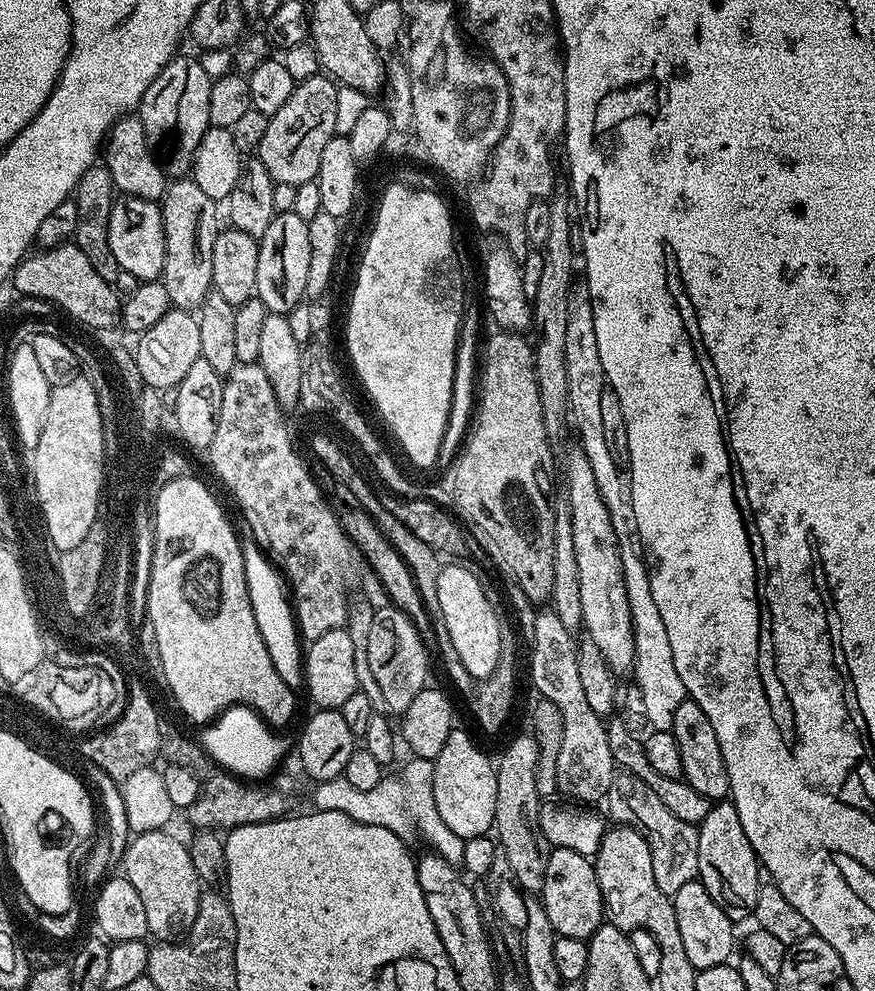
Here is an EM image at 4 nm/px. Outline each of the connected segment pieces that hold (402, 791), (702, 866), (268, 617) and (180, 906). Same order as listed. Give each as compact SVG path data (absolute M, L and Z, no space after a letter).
M417 758L409 759L409 761L409 764L401 770L400 776L381 775L378 786L374 786L371 790L354 790L354 786L350 786L350 782L346 782L343 776L333 780L319 781L313 787L316 789L312 792L311 807L318 812L346 814L350 818L354 818L354 822L362 822L366 826L382 826L401 838L420 835L432 847L429 849L435 855L446 858L446 862L460 866L462 865L464 840L458 834L454 834L454 830L450 830L450 826L446 826L446 822L442 822L442 817L438 814L438 806L434 803L434 786L432 785L434 782L434 763L431 760Z
M720 802L709 807L706 818L700 821L698 834L698 879L706 886L710 898L722 906L722 910L733 922L749 919L750 913L758 902L758 894L762 887L762 865L756 858L754 846L750 846L750 838L746 838L746 830L742 830L742 822L738 814L727 803Z
M239 521L236 526L240 537L240 548L243 550L243 566L246 571L247 592L250 594L251 606L254 609L255 622L261 631L262 640L266 643L266 650L270 653L270 660L278 673L296 674L303 671L303 649L300 641L299 629L296 627L295 613L286 595L283 576L258 547L253 538L250 524Z
M169 831L139 832L124 852L123 875L138 891L146 911L149 935L160 942L179 939L197 917L202 885L194 871L188 847Z

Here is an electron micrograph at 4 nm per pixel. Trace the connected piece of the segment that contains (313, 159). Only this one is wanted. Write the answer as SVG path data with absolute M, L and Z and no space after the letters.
M318 73L295 85L295 88L282 108L269 117L262 140L256 151L257 161L266 166L273 183L296 187L315 181L318 165L321 162L323 147L335 133L337 94L339 87L328 75Z

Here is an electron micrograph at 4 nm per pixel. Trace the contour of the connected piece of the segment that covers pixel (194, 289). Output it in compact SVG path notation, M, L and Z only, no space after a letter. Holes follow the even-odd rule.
M176 178L167 185L160 213L166 238L166 262L162 282L174 308L199 309L213 291L214 242L221 227L216 217L217 201L212 200L191 178ZM220 224L220 225L219 225Z

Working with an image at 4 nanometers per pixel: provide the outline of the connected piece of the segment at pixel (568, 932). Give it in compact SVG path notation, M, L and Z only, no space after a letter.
M552 848L549 851L545 884L538 893L538 899L544 905L546 918L550 918L550 926L554 926L557 936L588 941L605 923L596 865L589 857L578 854L572 848Z

